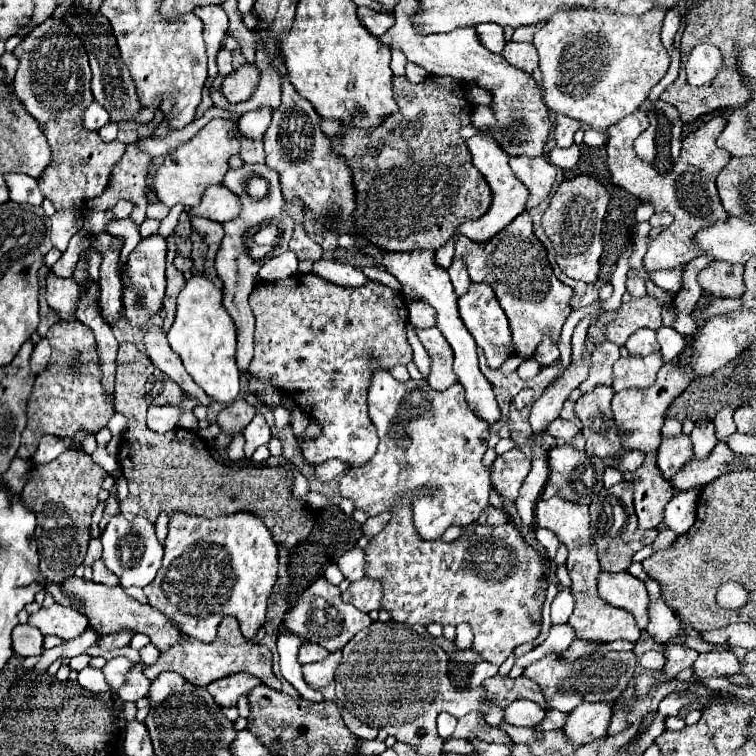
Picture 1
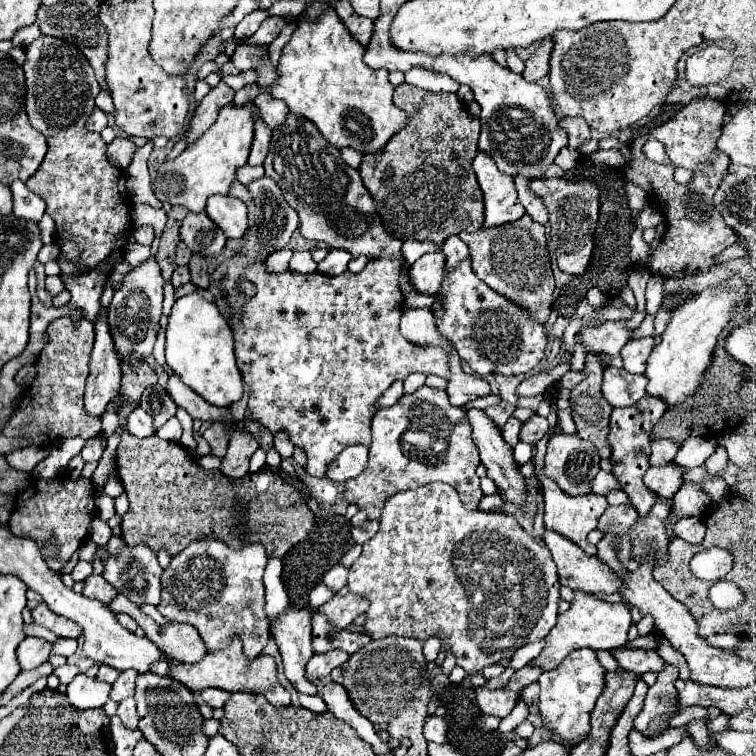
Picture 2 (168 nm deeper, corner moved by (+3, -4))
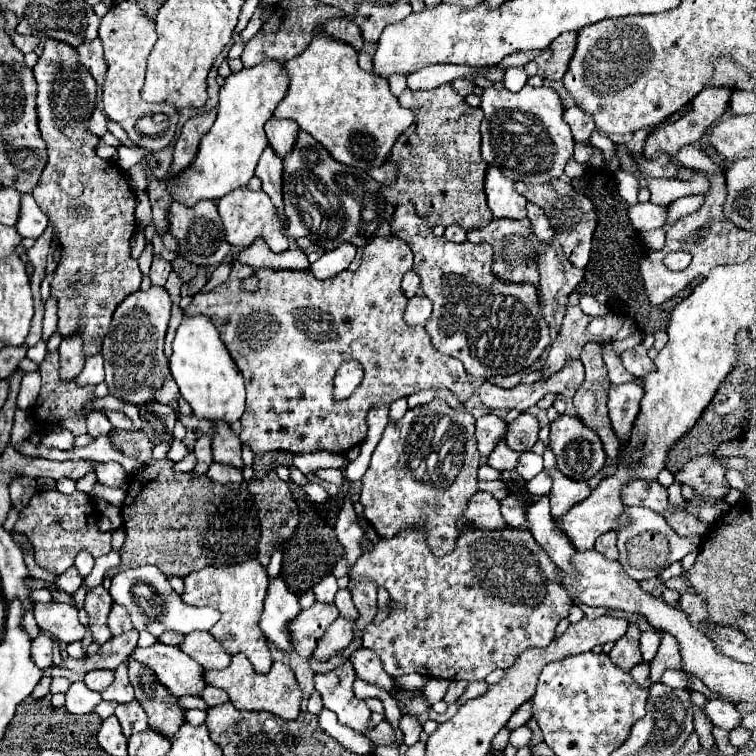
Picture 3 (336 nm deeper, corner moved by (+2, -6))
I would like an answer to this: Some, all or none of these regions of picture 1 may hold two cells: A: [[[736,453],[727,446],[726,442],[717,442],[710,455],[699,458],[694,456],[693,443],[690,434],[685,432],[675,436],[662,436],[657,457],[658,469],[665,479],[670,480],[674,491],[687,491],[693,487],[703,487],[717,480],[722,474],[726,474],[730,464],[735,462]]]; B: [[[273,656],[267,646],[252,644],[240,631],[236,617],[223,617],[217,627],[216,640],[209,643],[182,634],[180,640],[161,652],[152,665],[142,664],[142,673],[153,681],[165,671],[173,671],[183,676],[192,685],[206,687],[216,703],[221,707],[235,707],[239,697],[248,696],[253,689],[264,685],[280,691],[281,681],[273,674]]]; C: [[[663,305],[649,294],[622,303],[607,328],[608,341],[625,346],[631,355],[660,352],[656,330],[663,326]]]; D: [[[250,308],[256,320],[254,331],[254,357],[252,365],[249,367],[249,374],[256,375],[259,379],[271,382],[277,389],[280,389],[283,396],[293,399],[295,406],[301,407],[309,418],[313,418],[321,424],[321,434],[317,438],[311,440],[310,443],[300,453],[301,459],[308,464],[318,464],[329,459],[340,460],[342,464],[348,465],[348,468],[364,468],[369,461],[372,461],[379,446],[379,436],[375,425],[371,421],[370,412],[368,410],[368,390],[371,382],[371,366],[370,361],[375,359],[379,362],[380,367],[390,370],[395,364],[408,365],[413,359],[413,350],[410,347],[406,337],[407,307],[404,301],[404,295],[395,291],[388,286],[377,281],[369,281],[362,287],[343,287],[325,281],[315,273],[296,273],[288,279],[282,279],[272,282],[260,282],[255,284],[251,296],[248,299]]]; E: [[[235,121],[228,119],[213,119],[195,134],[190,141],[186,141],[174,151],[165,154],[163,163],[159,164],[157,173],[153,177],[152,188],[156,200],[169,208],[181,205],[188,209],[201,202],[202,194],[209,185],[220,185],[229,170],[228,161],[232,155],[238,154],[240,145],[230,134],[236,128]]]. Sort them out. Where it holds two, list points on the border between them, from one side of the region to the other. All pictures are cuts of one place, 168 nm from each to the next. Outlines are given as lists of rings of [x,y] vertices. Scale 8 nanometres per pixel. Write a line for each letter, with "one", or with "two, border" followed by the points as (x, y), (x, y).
A: two, border (693, 456), (680, 467), (670, 479)
B: two, border (264, 683), (253, 674), (239, 671), (217, 678), (206, 687)
C: two, border (655, 330), (647, 327), (637, 328), (626, 339), (624, 345)
D: one
E: one

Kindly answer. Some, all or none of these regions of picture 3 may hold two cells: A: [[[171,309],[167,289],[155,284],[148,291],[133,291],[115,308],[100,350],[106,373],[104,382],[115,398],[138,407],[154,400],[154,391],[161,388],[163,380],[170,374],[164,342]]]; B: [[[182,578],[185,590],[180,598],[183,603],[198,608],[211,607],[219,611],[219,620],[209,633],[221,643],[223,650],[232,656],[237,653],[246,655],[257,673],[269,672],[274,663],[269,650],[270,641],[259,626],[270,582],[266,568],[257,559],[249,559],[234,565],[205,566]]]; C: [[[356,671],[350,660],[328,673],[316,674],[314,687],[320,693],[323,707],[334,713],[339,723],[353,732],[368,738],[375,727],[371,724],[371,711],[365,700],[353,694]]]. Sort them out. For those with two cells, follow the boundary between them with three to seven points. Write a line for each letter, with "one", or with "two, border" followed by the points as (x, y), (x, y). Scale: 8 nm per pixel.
A: one
B: one
C: one

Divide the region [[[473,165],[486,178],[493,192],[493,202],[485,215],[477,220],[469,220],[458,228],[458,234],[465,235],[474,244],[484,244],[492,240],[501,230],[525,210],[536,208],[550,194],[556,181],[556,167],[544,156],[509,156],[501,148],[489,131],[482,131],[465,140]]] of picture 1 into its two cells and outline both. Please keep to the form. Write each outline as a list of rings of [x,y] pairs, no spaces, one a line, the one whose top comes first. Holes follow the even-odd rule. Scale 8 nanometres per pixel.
[[[484,130],[480,132],[470,137],[470,139],[465,140],[465,143],[467,144],[473,165],[486,178],[489,186],[491,186],[493,202],[485,215],[477,220],[469,220],[462,224],[458,228],[458,234],[465,235],[465,237],[474,241],[474,244],[484,244],[492,240],[501,230],[509,226],[511,221],[514,221],[518,215],[527,210],[526,204],[529,197],[529,190],[514,176],[513,170],[510,167],[510,156],[501,148],[489,131]]]
[[[510,156],[514,176],[529,190],[527,209],[536,208],[550,194],[556,181],[556,167],[544,156]]]

